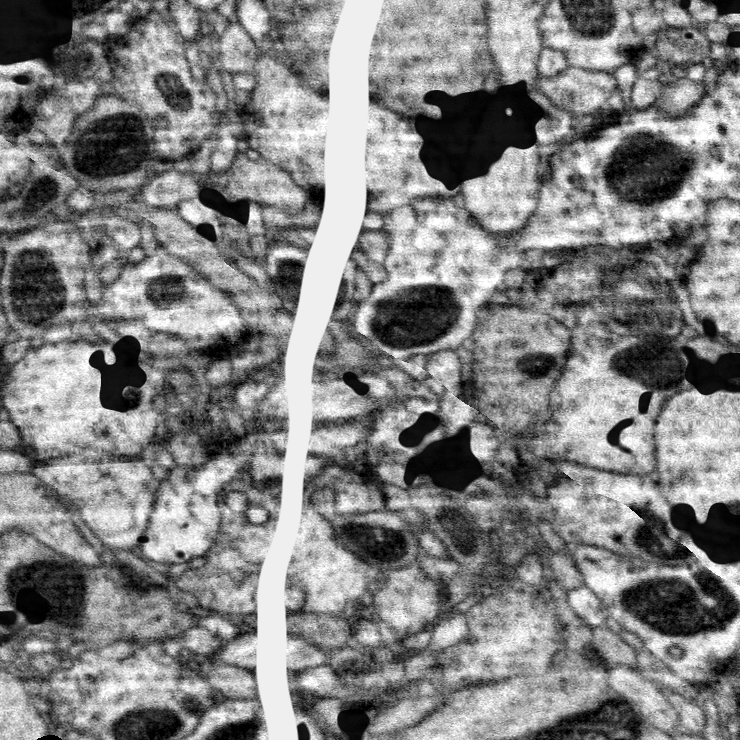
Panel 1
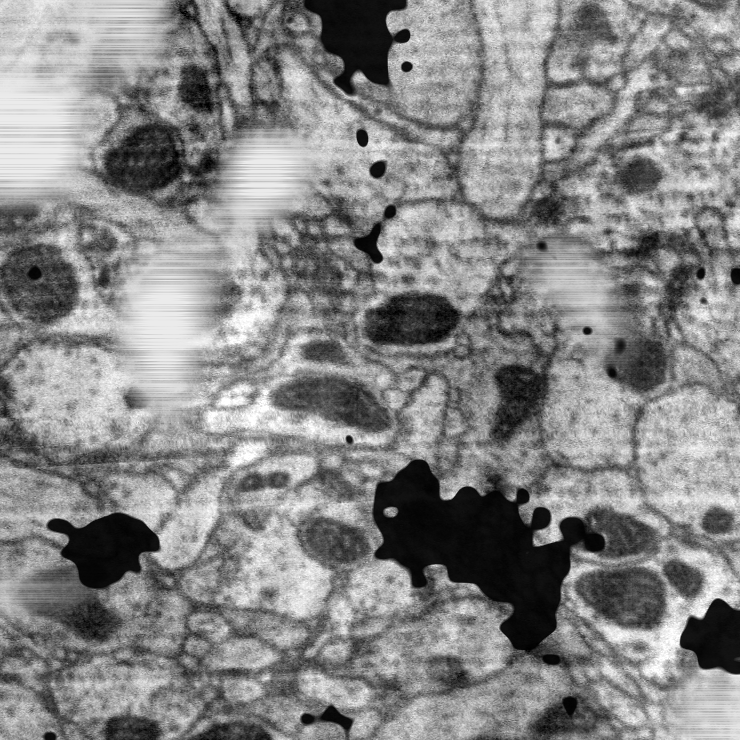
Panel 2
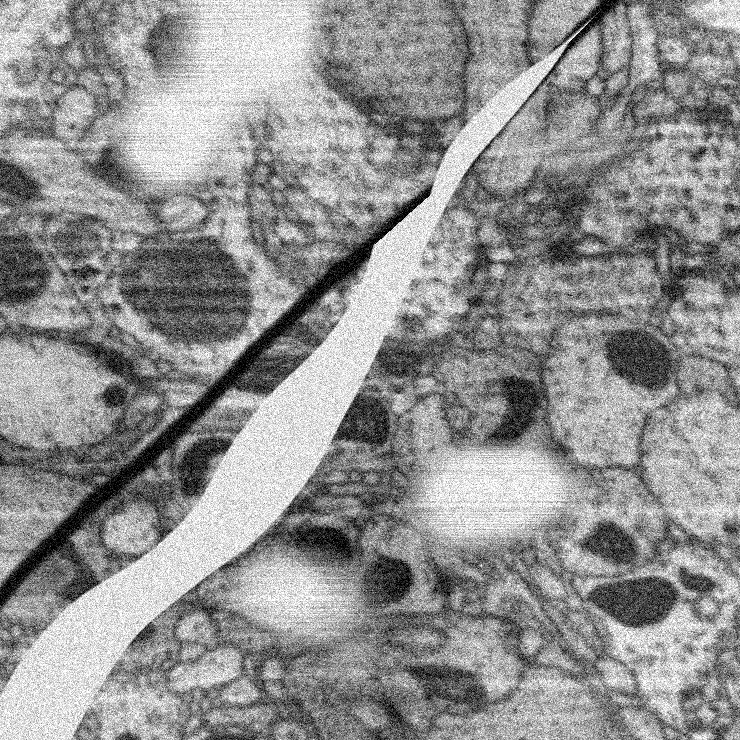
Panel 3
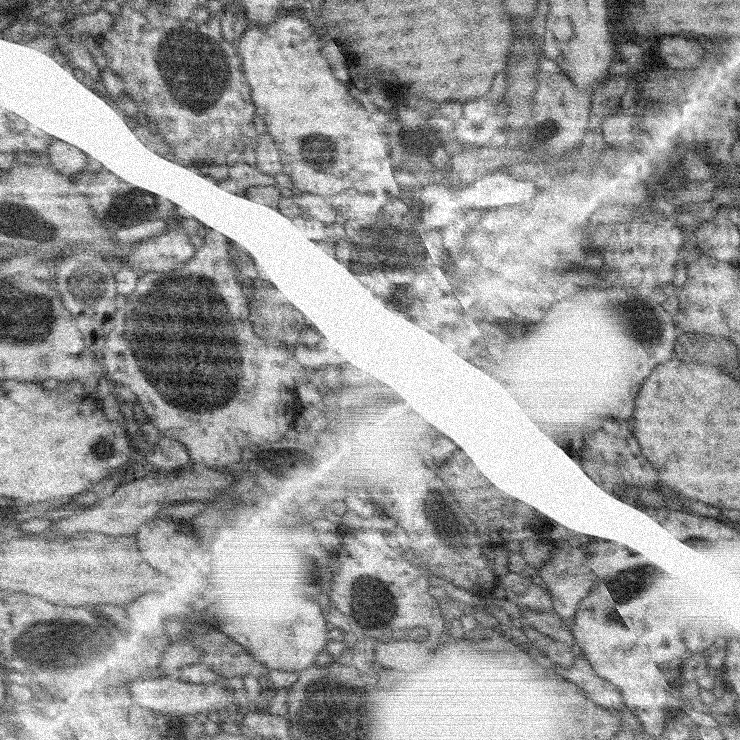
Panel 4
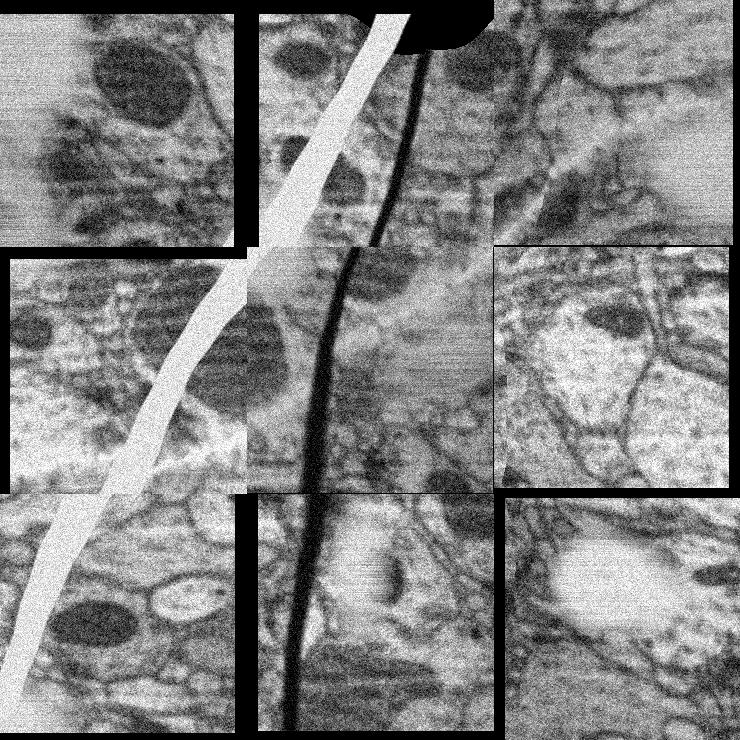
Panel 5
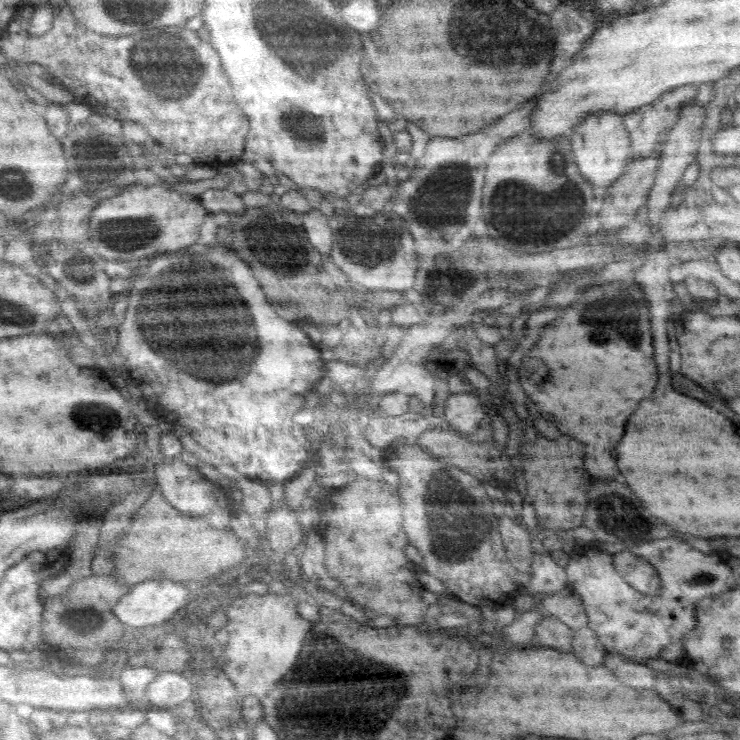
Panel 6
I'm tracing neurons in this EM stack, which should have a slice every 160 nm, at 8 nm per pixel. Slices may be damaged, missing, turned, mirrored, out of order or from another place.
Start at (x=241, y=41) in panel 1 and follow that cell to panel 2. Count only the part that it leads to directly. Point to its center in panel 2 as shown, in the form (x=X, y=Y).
(x=267, y=88)

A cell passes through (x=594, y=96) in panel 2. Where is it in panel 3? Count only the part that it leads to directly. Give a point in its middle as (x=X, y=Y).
(x=570, y=117)

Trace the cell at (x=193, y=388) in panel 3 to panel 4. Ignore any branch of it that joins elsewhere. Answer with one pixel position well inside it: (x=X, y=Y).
(x=170, y=455)

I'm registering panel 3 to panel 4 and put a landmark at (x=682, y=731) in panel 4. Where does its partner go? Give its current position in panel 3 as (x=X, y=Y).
(x=690, y=717)

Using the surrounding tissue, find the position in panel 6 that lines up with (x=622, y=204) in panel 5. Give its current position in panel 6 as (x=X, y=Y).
(x=618, y=220)

